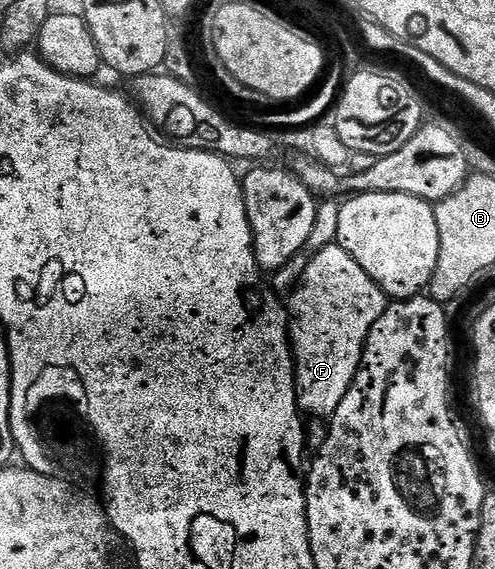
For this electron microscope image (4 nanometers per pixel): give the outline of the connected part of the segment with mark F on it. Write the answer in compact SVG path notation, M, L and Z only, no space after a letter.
M334 242L328 244L308 259L305 272L287 298L288 339L292 347L298 404L306 415L313 414L323 420L330 419L348 393L363 357L368 332L389 303L380 287L346 254L343 247Z

